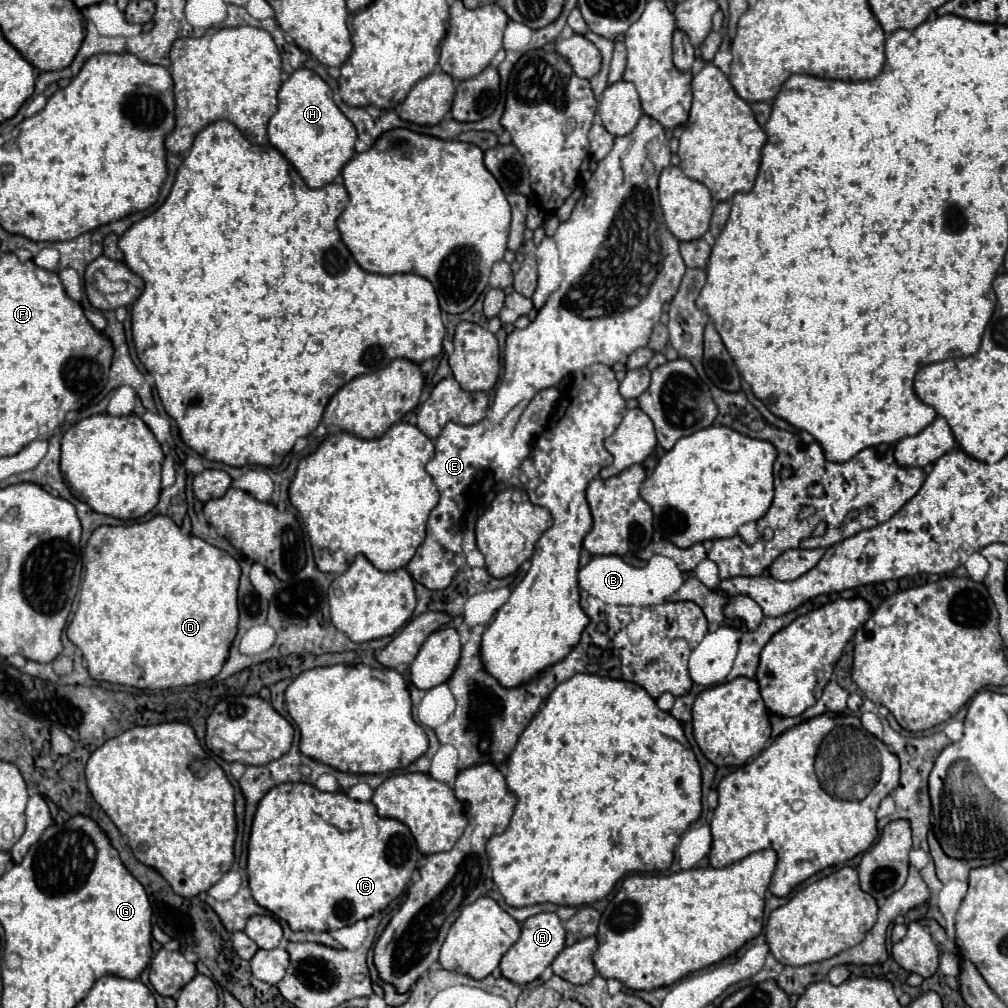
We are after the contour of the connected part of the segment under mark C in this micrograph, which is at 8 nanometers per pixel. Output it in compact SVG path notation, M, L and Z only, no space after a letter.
M282 783L282 785L272 787L264 795L264 799L260 801L260 805L256 809L248 841L248 881L250 881L251 895L256 899L256 903L260 907L272 911L276 917L284 919L292 931L332 931L332 929L344 927L346 923L352 925L360 919L368 919L372 913L386 909L409 886L412 873L418 863L418 857L420 857L420 853L416 849L416 841L414 841L410 829L404 823L400 823L398 819L378 817L376 805L372 801L366 801L366 803L356 801L340 791L338 793L322 793L314 785L308 785L308 783Z

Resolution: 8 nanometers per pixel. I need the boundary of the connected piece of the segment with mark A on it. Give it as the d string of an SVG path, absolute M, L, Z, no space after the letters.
M538 913L534 917L528 917L522 923L520 939L510 947L510 951L500 961L502 975L516 985L528 985L536 981L544 973L544 969L554 961L554 957L564 949L564 941L566 941L566 931L556 913Z

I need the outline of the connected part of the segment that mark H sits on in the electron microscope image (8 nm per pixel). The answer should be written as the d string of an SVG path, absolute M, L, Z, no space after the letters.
M296 69L278 91L278 111L268 123L268 139L302 175L306 185L316 189L342 173L342 167L354 157L358 137L350 119L336 107L332 89L312 69Z

